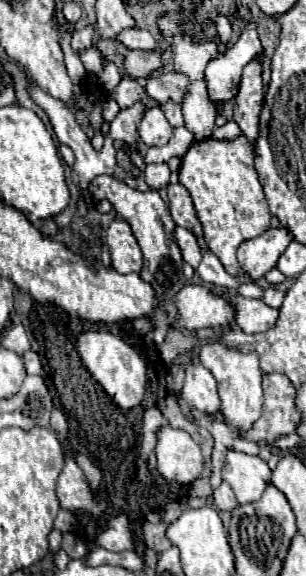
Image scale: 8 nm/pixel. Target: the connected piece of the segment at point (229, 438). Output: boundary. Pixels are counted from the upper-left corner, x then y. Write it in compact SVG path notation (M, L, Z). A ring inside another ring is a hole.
M194 412L194 424L202 424L204 428L208 428L210 434L214 436L214 440L216 440L214 452L212 452L212 476L210 476L212 488L218 488L220 482L222 482L220 470L224 466L224 456L226 456L226 450L228 448L234 448L238 452L244 452L244 454L250 455L258 455L260 452L258 444L252 444L252 442L240 438L238 432L232 432L226 424L216 422L216 420L210 420L204 414L196 416L196 412Z

